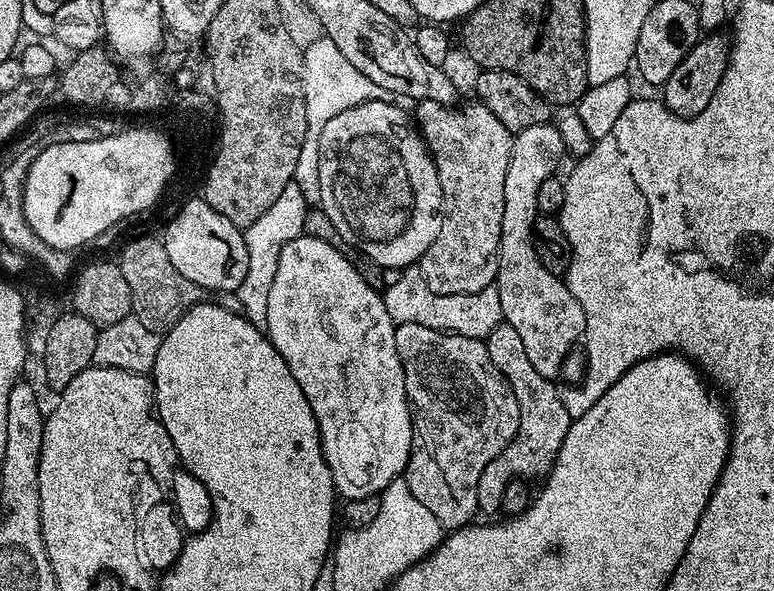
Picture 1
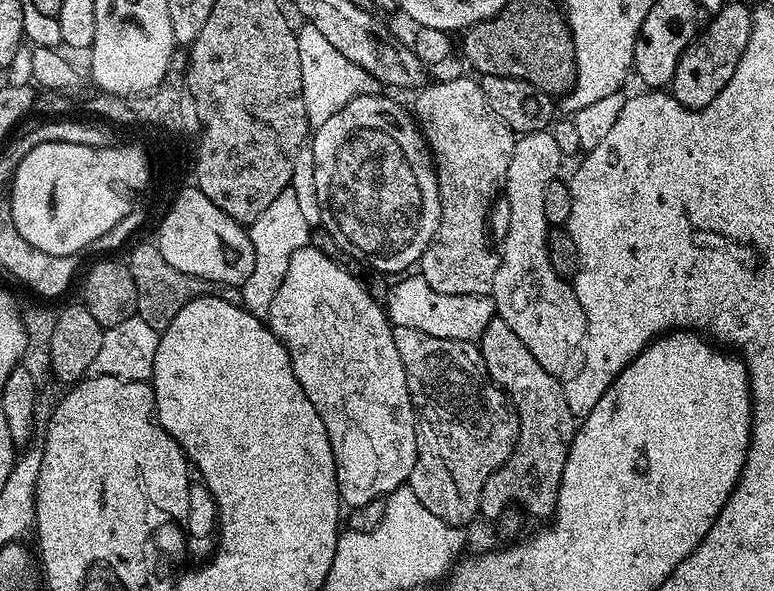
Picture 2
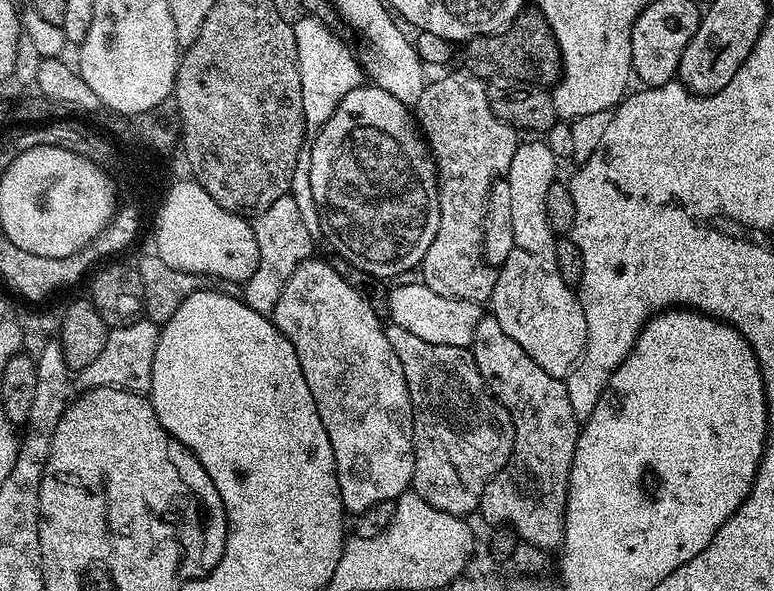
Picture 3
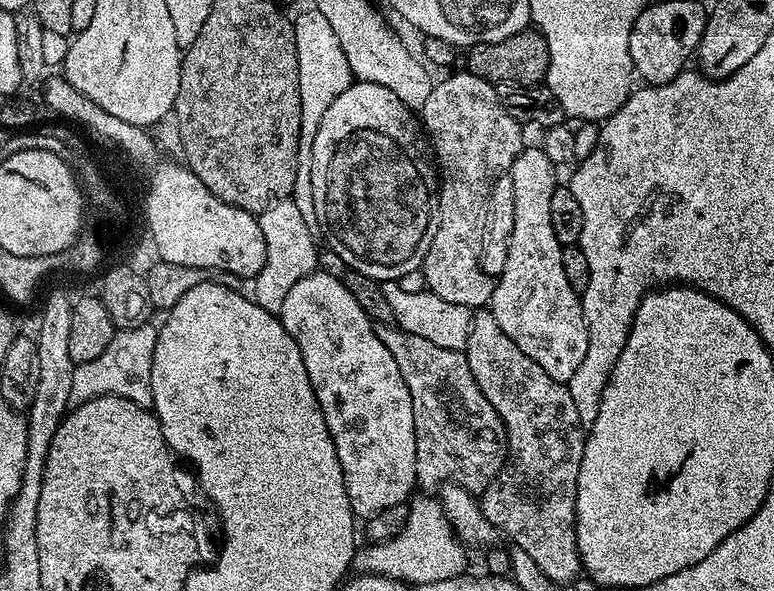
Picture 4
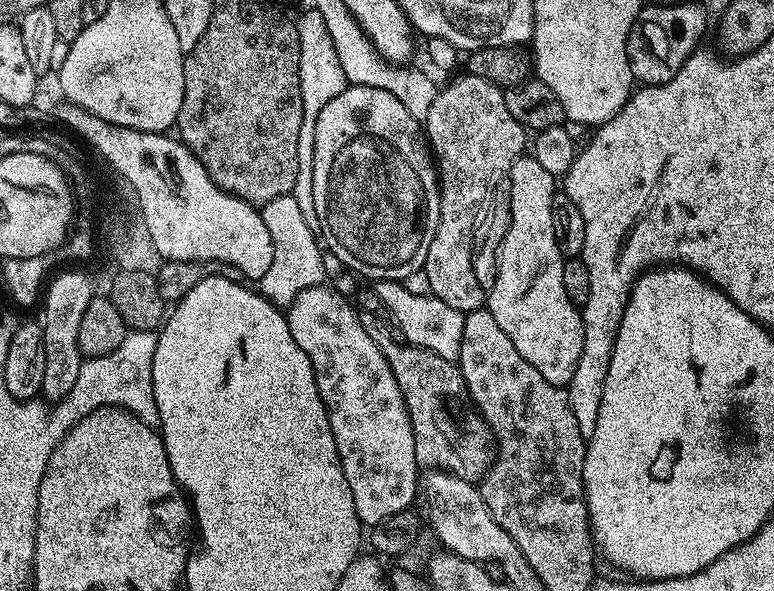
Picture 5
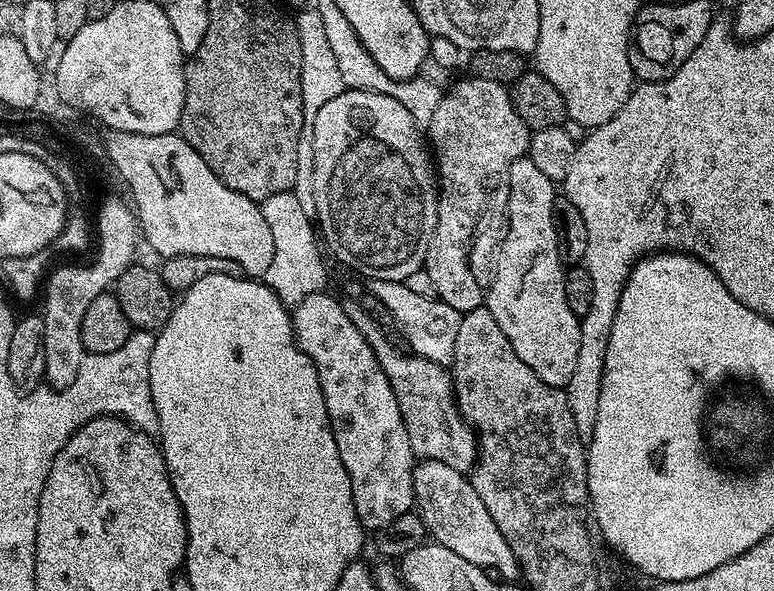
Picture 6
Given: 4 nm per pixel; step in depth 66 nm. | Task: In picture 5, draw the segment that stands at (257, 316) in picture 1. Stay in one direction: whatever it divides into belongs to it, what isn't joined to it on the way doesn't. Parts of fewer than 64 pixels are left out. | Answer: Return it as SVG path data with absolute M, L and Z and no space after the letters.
M291 194L274 198L274 202L266 202L259 209L259 214L274 242L274 262L270 262L270 270L266 270L264 277L258 281L258 291L276 308L287 310L302 290L318 288L325 283L325 253L313 225L306 222L302 209Z

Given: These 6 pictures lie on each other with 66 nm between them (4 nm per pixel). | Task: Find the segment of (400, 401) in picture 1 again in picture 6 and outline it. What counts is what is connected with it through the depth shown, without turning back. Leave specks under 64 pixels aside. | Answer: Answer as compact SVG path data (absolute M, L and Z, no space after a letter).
M327 291L315 292L307 296L301 304L295 305L292 312L292 328L296 332L297 344L312 359L316 367L318 382L322 386L322 398L326 398L326 410L330 418L334 442L338 442L338 454L350 478L356 517L360 519L360 525L365 530L375 530L386 526L386 522L394 522L394 518L413 511L414 457L410 438L406 434L406 422L398 406L398 398L378 358L374 358L374 350L370 350L366 338L358 334L358 326L350 322L343 303L328 295Z

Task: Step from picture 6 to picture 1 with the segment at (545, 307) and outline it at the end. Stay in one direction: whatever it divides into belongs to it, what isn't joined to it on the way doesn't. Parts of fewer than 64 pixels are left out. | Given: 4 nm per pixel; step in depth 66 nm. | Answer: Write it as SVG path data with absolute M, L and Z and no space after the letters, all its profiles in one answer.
M549 122L542 126L530 126L526 130L515 133L512 138L512 149L510 150L510 166L506 166L506 190L504 191L504 209L502 210L502 234L500 235L500 261L498 262L498 274L496 275L495 288L498 290L498 298L502 302L502 314L504 320L510 326L514 326L514 330L518 330L519 336L522 338L526 349L526 355L529 356L534 370L538 370L538 374L542 374L542 378L555 381L556 375L564 368L564 359L572 352L572 347L581 343L584 335L584 311L582 306L578 306L578 298L574 298L574 294L570 294L567 283L561 277L556 276L550 270L546 270L546 266L542 266L542 262L536 253L536 217L538 215L538 189L541 188L542 182L546 182L546 178L550 178L556 171L556 167L560 164L560 159L565 159L564 143L562 142L562 134L559 127L555 123Z

